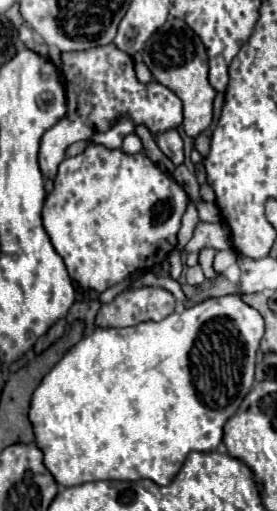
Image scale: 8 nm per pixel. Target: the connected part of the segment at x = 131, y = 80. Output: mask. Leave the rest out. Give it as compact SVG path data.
M115 44L95 46L95 50L79 50L79 54L61 54L61 78L69 90L69 112L49 128L41 138L39 168L43 176L55 178L59 162L65 160L69 144L85 140L97 132L107 132L121 116L129 116L135 126L143 124L151 136L179 128L183 122L181 100L163 84L141 84L133 70L133 58L123 54Z

